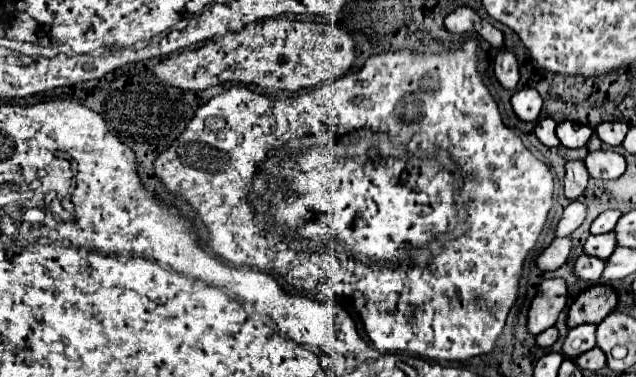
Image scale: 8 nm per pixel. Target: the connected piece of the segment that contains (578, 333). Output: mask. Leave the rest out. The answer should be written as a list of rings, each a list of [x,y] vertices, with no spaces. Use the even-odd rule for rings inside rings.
[[[582,324],[582,326],[568,330],[564,344],[562,344],[562,352],[564,352],[564,356],[572,358],[572,356],[580,356],[580,354],[588,352],[594,346],[596,346],[596,326]]]

